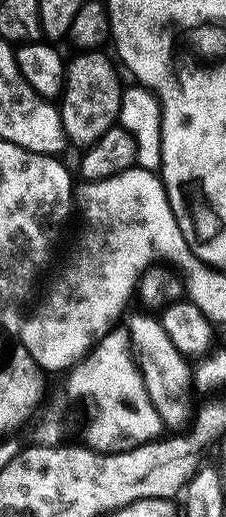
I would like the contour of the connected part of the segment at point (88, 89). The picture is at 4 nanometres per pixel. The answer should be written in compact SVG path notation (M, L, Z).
M104 50L77 51L76 57L67 61L64 70L64 91L58 97L60 121L65 137L79 146L93 144L120 119L122 85L120 86L120 76L116 73L117 65L113 57L108 57L106 53Z

